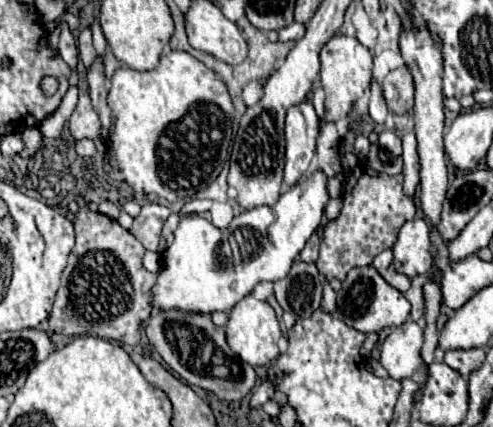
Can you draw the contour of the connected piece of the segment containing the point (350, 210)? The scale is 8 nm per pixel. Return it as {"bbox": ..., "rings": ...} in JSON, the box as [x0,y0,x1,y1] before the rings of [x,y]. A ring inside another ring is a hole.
{"bbox":[316,170,416,280],"rings":[[[362,170],[362,176],[356,178],[356,186],[350,188],[350,198],[346,200],[346,192],[342,194],[342,210],[336,220],[330,220],[324,226],[322,242],[320,242],[320,258],[316,262],[320,274],[326,280],[338,278],[344,280],[352,268],[368,266],[376,254],[390,248],[396,240],[398,228],[406,220],[414,220],[416,206],[414,200],[402,194],[402,176],[368,176]]]}

